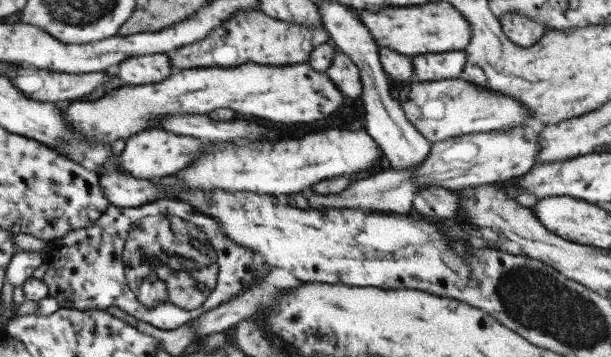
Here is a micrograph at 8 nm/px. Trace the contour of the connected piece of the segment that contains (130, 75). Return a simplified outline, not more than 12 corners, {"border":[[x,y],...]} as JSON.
{"border":[[164,53],[130,57],[114,68],[128,85],[158,83],[171,74]]}

